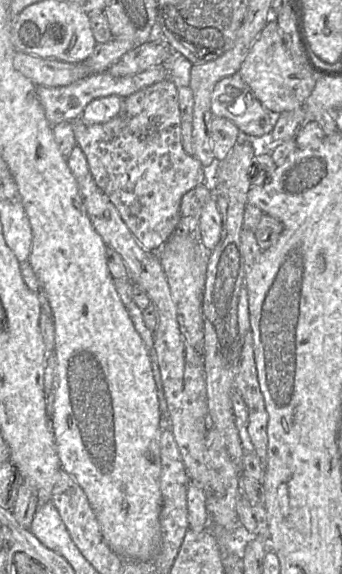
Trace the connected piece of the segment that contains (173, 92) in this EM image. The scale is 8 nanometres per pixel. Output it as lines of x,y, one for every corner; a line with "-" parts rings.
167,78
133,93
124,99
120,113
106,123
91,124
82,119
72,123
76,143
86,156
96,185
119,210
122,220
137,242
148,251
160,250
183,222
180,203
184,194
206,182
203,165
188,155
182,146
177,86

